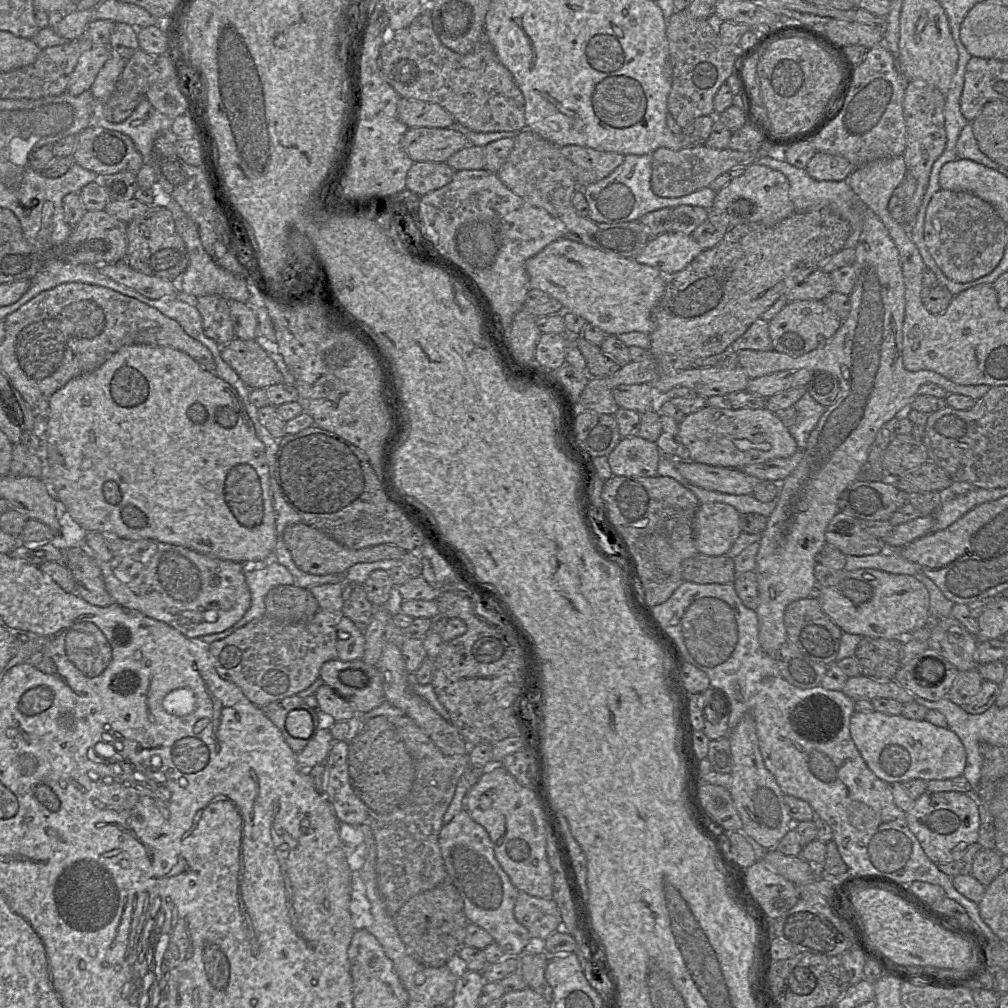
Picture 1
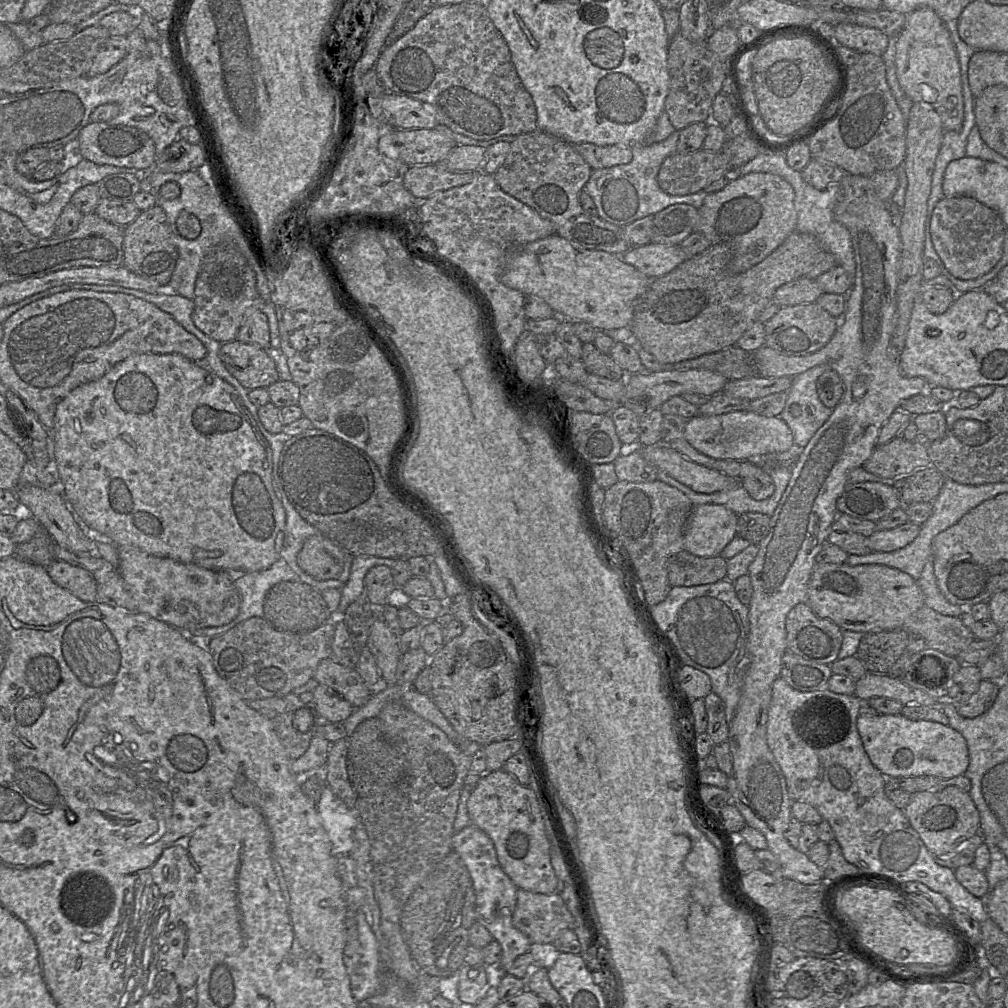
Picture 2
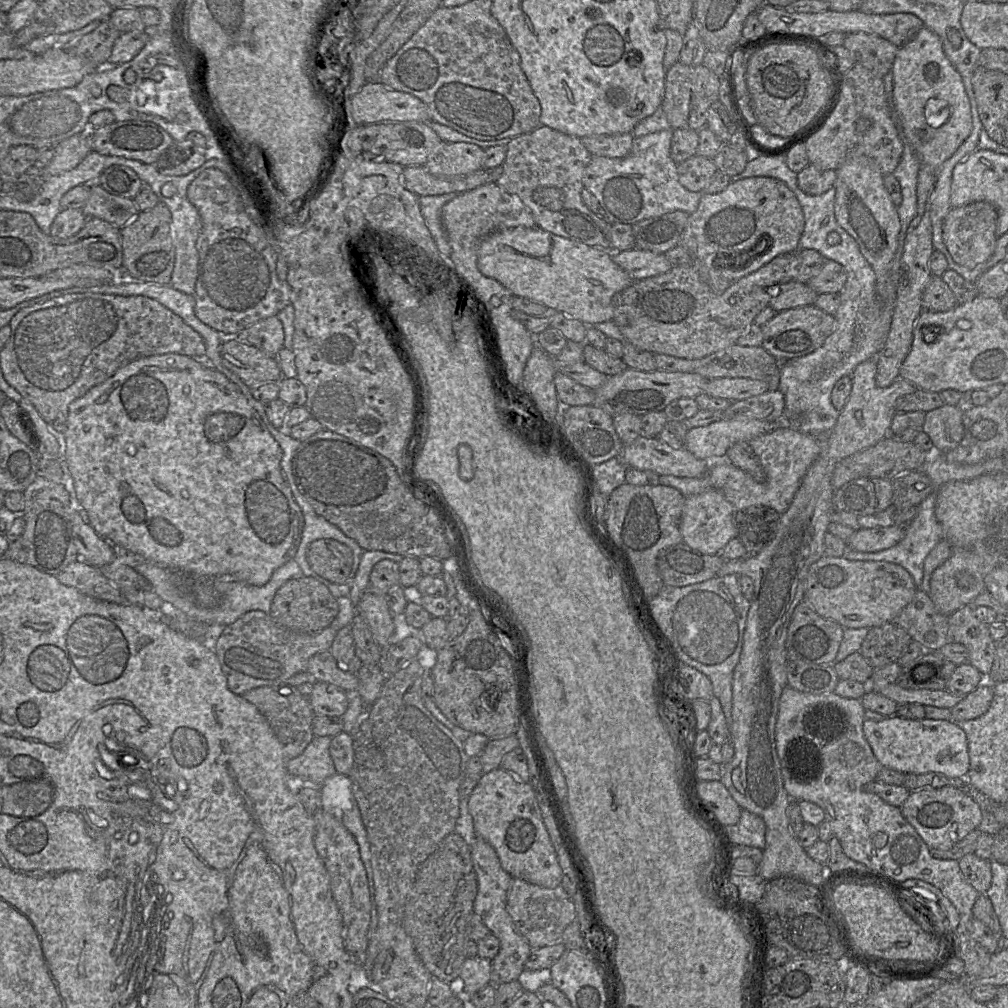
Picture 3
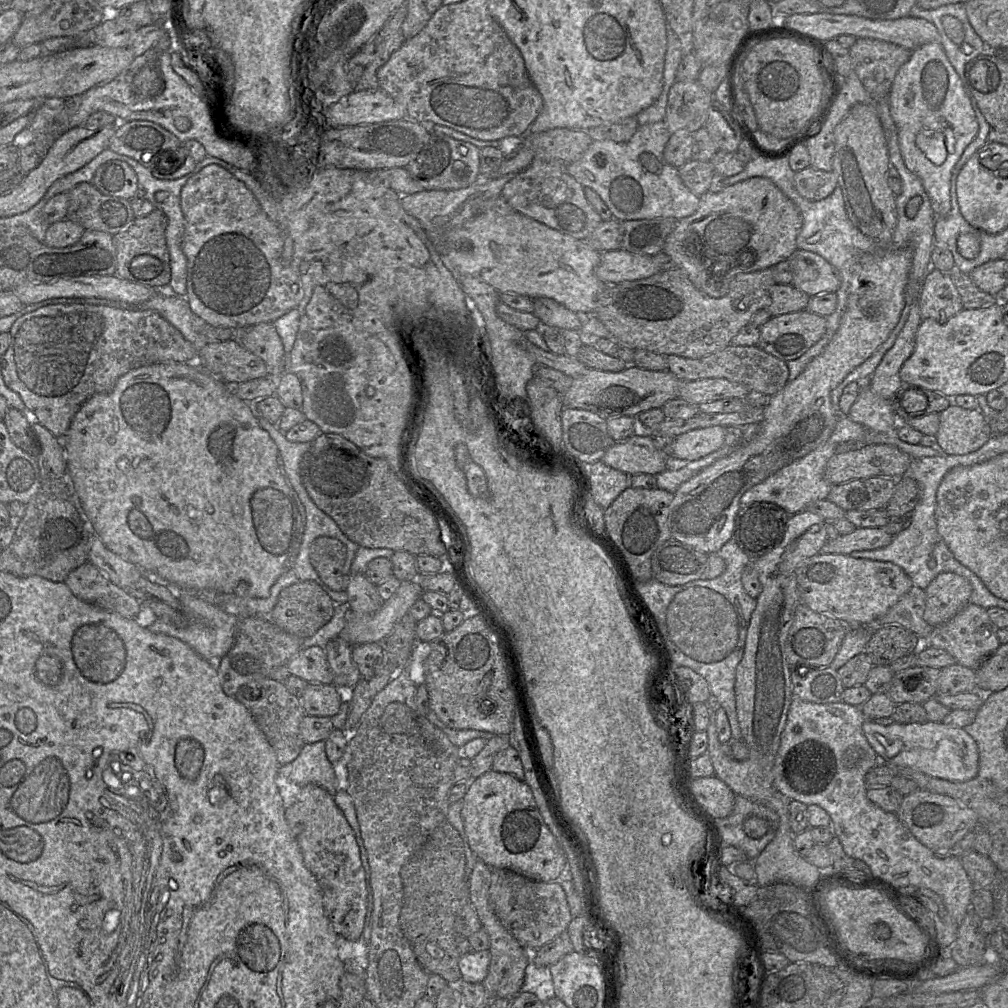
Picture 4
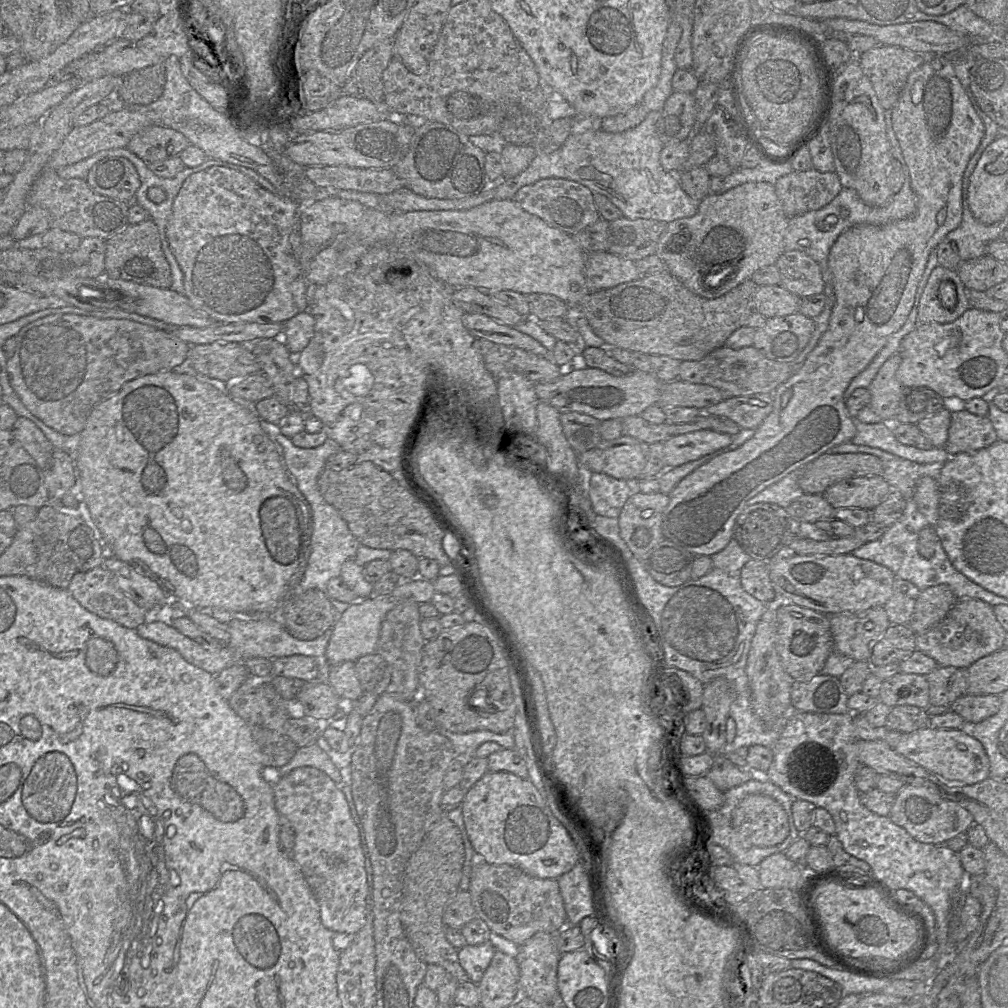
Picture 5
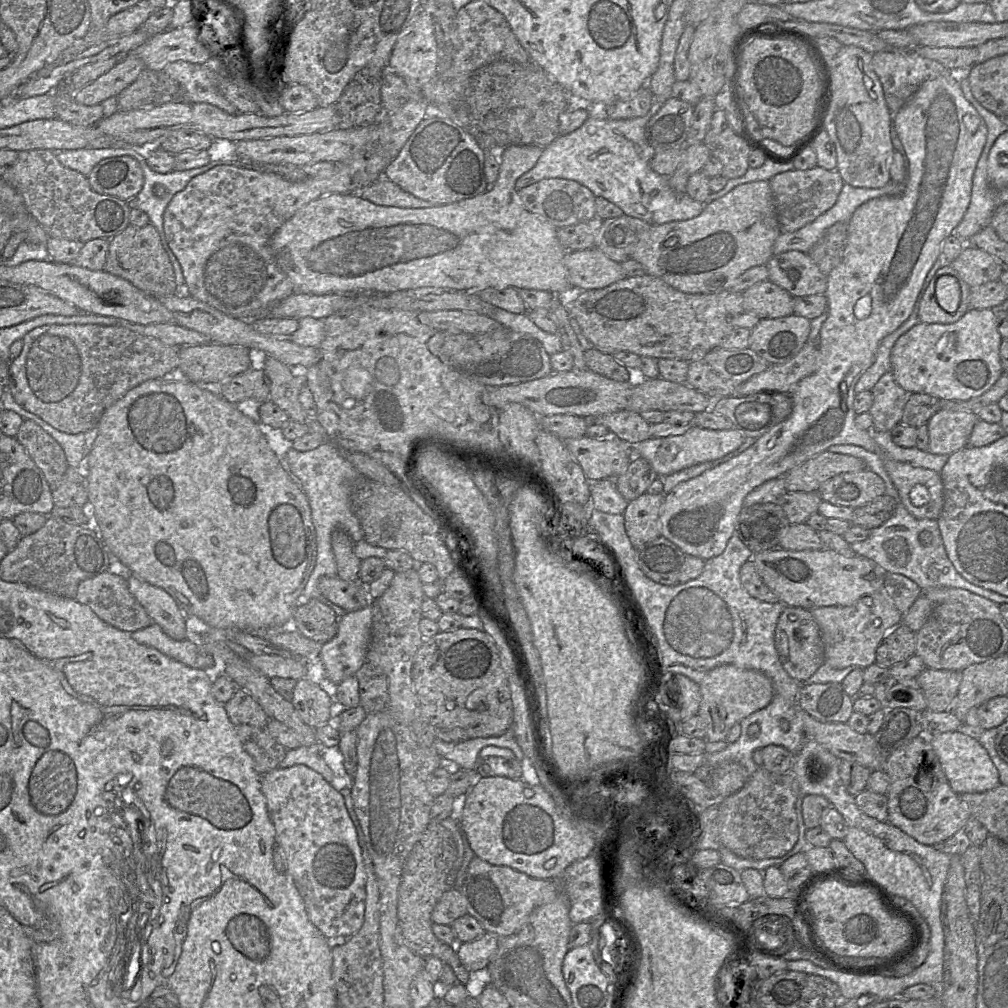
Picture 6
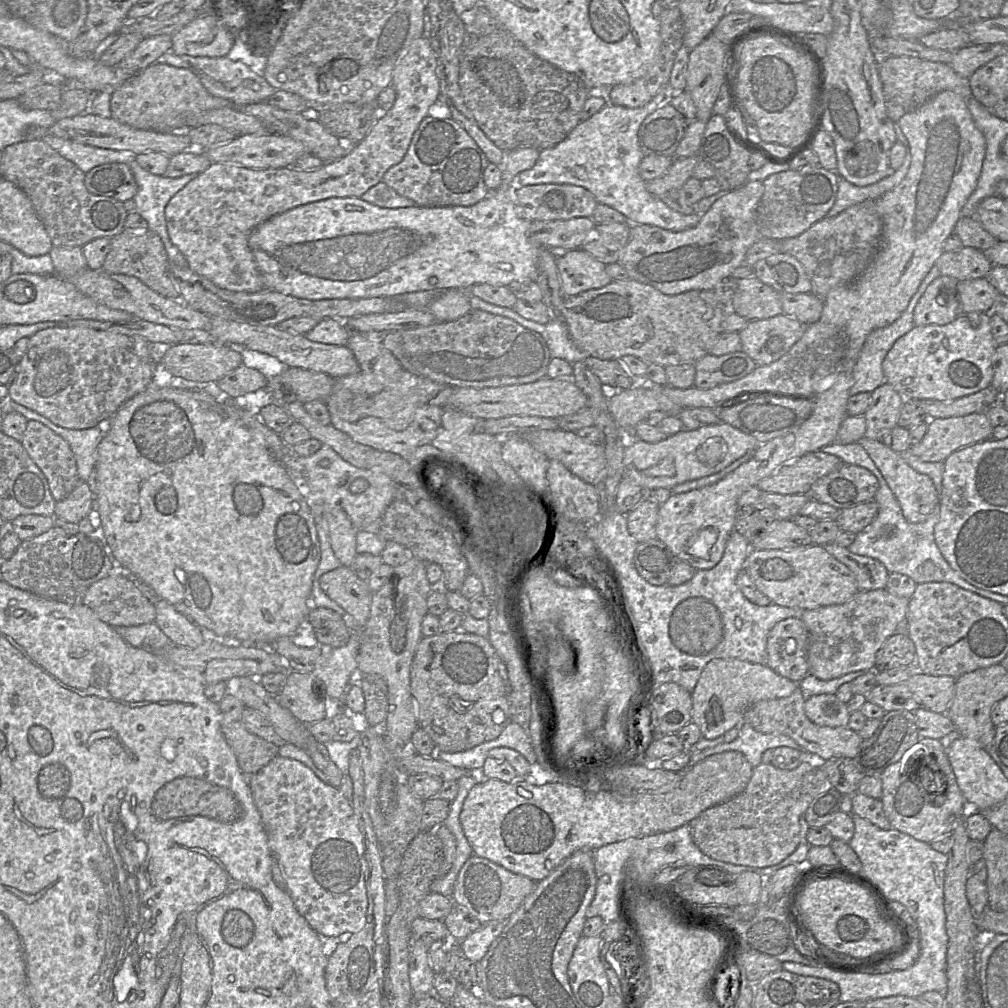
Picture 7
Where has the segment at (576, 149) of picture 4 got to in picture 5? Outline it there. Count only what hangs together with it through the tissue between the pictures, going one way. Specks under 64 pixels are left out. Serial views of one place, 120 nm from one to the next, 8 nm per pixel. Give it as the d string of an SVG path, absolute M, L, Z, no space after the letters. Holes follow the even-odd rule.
M562 178L541 179L520 188L513 200L526 212L539 217L549 226L570 236L594 224L600 218L593 200L593 192L586 186L572 180Z

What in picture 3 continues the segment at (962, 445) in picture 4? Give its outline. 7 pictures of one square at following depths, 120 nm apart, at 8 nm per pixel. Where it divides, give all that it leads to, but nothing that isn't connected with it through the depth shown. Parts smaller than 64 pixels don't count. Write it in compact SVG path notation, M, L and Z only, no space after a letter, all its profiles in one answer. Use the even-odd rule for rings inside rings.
M944 404L926 412L921 430L933 442L934 452L946 453L961 442L964 435L962 423L964 406Z

